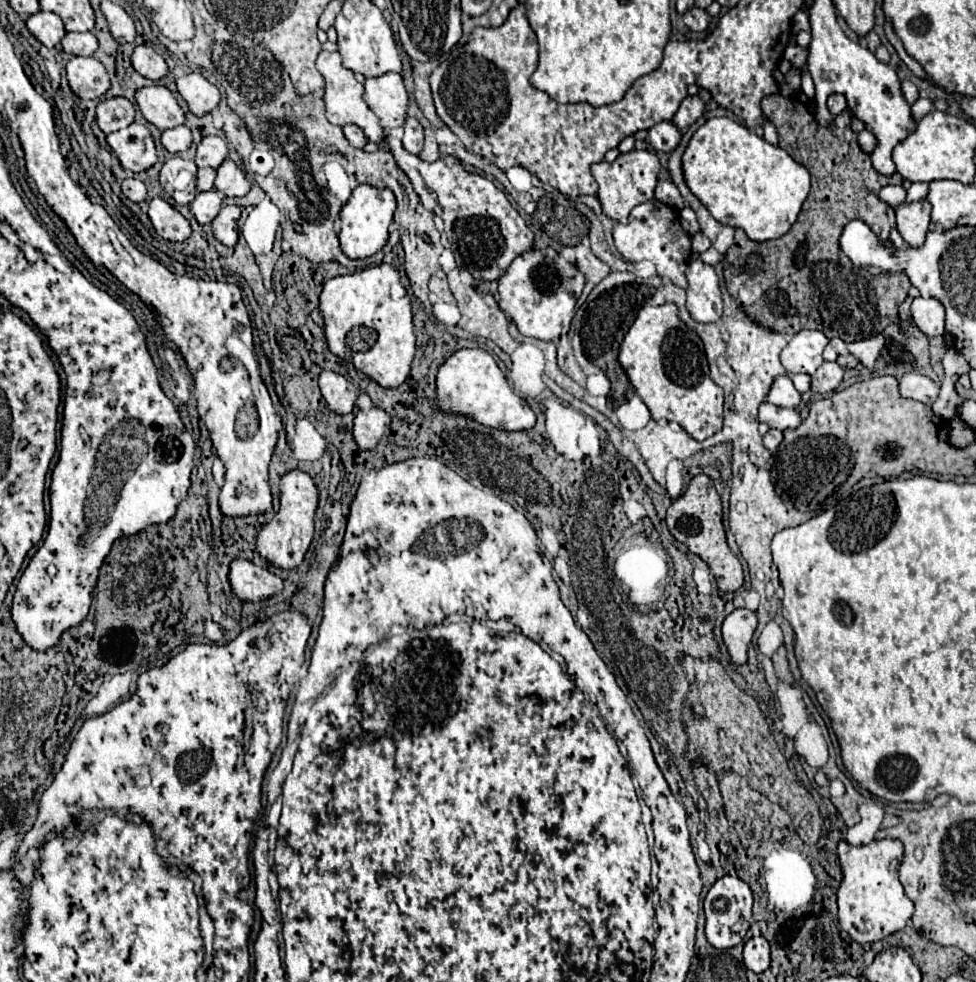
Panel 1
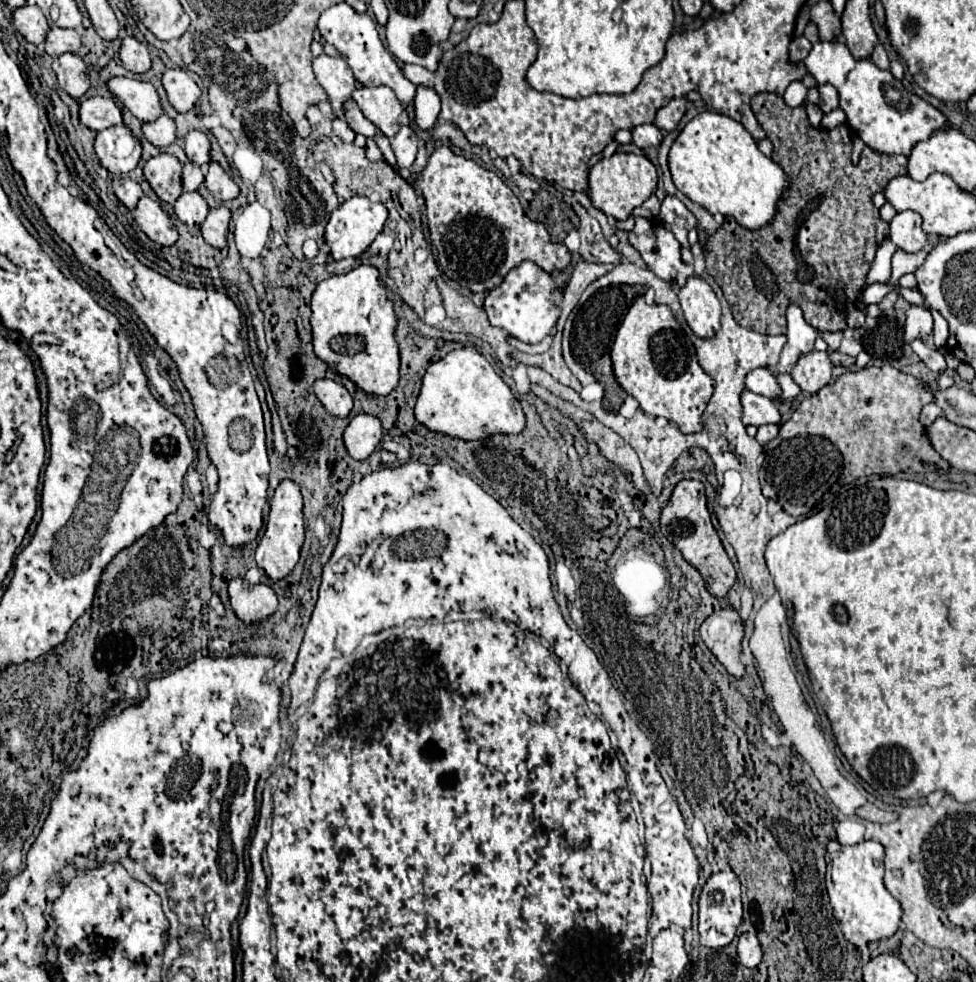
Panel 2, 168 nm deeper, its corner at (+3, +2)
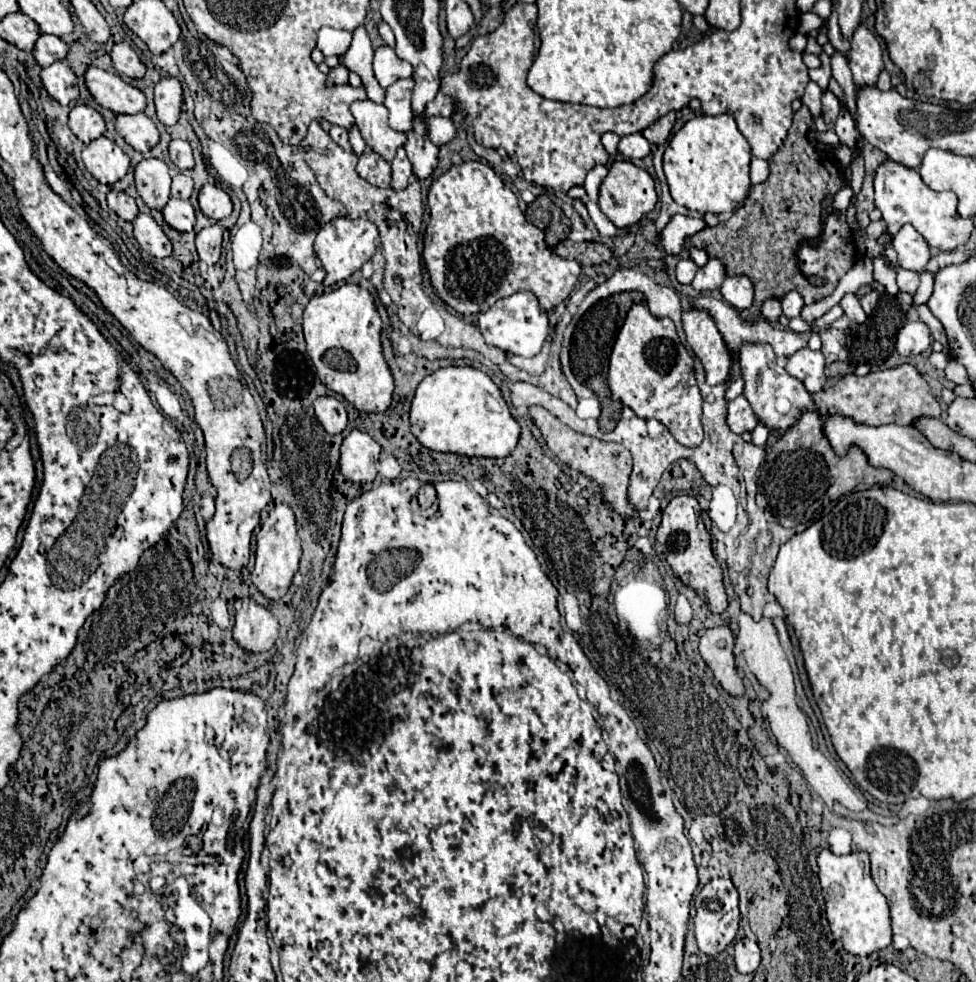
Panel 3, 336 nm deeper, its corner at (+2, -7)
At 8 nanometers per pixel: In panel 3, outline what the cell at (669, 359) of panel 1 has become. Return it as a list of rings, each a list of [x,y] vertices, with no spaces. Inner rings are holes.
[[[634,304],[624,320],[624,326],[618,334],[618,340],[614,344],[612,356],[610,356],[610,370],[608,370],[608,386],[612,390],[612,398],[620,400],[622,404],[630,406],[638,418],[644,420],[658,420],[662,422],[670,434],[684,446],[698,446],[702,442],[702,394],[696,384],[696,372],[694,372],[694,360],[684,348],[682,340],[676,334],[676,326],[670,318],[656,318],[650,314],[650,310],[644,304]]]

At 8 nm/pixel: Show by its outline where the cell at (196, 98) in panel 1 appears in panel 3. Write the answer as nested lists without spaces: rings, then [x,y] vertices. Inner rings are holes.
[[[162,78],[154,88],[154,102],[158,120],[166,126],[172,126],[180,120],[184,106],[184,90],[178,78]]]

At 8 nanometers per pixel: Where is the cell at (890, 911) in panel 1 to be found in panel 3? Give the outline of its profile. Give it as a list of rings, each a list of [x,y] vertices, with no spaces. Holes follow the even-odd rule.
[[[822,850],[818,856],[820,886],[826,900],[826,918],[836,940],[842,940],[844,950],[856,956],[868,956],[892,944],[892,920],[886,898],[876,888],[870,874],[870,856],[866,852],[852,852],[836,856]]]

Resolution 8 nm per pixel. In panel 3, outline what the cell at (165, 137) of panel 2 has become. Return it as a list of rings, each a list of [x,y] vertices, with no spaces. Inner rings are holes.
[[[116,114],[116,128],[120,132],[120,136],[138,152],[148,152],[152,150],[158,140],[160,140],[160,132],[156,128],[156,124],[144,114],[134,114],[134,116],[126,116],[126,114]]]

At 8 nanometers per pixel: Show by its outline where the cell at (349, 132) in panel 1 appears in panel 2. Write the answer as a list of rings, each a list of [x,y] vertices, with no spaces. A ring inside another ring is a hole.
[[[333,119],[333,131],[335,131],[335,135],[337,135],[341,141],[345,141],[345,143],[353,143],[353,139],[355,139],[353,129],[351,129],[343,119]]]

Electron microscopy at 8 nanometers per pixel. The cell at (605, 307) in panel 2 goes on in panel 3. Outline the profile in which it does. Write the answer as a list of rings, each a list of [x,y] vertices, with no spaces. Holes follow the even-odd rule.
[[[614,294],[606,300],[600,300],[598,304],[594,304],[576,324],[574,342],[570,348],[570,364],[572,364],[574,376],[578,378],[580,384],[594,390],[594,394],[600,398],[602,414],[598,418],[598,422],[600,422],[600,428],[604,432],[612,432],[616,428],[616,424],[620,420],[620,412],[622,412],[622,402],[614,400],[610,390],[608,390],[608,360],[612,354],[612,346],[616,342],[616,336],[620,332],[620,320],[626,318],[630,304],[632,302],[626,298],[626,294]]]

